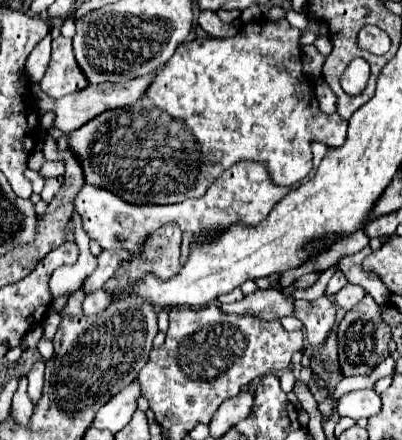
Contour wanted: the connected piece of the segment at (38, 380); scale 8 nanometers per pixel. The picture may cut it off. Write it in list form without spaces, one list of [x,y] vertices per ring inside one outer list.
[[[37,360],[33,364],[33,368],[27,372],[27,380],[29,380],[29,396],[33,400],[33,404],[41,398],[41,390],[43,390],[43,370],[45,370],[45,360]]]

